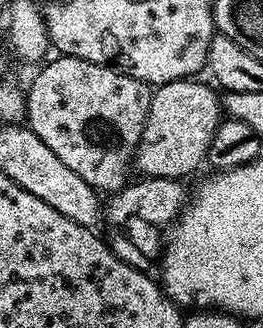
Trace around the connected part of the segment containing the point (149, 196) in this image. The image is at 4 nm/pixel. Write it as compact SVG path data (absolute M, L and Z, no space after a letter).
M139 177L128 182L127 186L106 200L102 208L102 218L107 225L106 238L109 240L111 252L130 267L139 271L147 271L147 262L158 256L161 251L161 240L171 224L179 218L185 206L184 184L177 179L152 179Z

